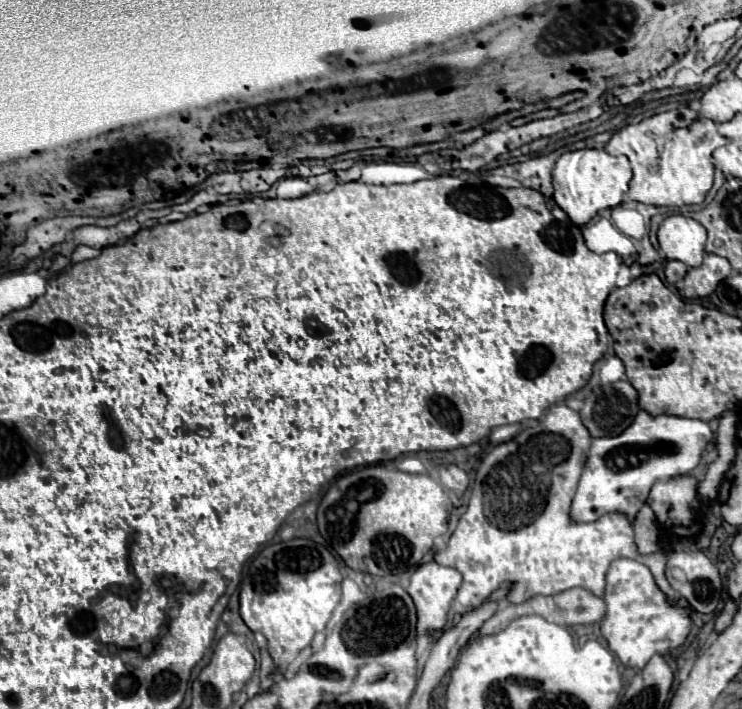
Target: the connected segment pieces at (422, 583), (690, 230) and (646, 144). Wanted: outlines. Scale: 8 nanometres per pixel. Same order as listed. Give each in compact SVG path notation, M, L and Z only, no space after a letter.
M435 561L423 563L411 577L407 593L417 607L417 635L427 631L441 631L451 607L451 599L461 585L461 573L451 567L443 567Z
M669 215L657 231L659 247L667 259L677 259L687 267L699 267L705 253L705 227L685 215Z
M665 111L613 133L605 151L611 155L625 155L633 169L633 179L629 181L624 201L657 207L683 207L705 201L714 181L711 153L721 147L725 139L717 133L717 125L701 115L691 119L687 127L677 127L677 119L681 119L679 111Z

